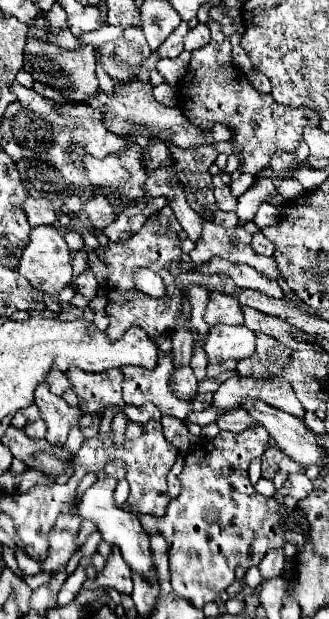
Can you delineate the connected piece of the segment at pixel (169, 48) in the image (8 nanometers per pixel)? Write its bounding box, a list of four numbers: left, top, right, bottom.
[157,21,187,59]

